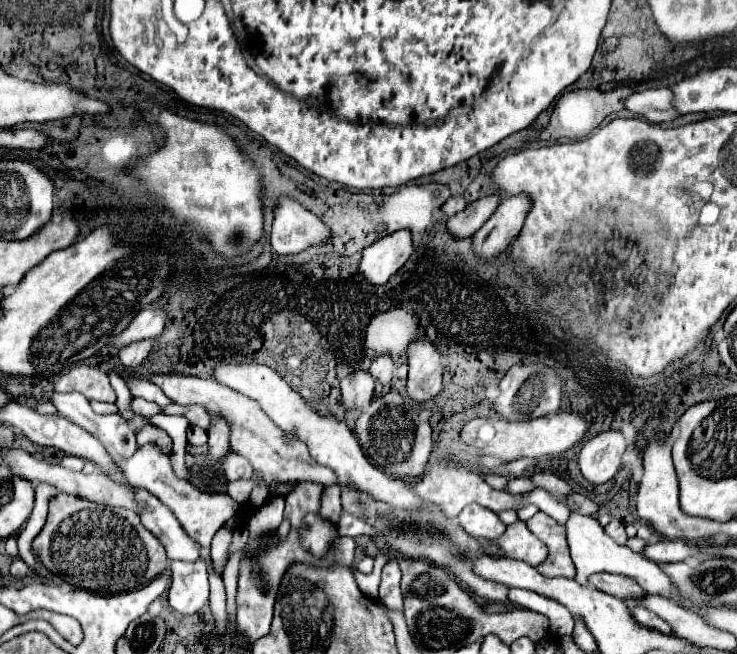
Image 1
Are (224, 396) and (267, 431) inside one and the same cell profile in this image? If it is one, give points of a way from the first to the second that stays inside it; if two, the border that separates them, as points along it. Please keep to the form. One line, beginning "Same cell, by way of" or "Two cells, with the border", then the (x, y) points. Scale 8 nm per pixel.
Same cell, by way of (247, 415)

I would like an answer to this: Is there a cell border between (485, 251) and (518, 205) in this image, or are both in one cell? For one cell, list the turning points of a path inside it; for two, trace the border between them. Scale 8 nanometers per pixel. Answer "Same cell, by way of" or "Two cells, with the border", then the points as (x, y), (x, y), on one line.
Same cell, by way of (502, 228)

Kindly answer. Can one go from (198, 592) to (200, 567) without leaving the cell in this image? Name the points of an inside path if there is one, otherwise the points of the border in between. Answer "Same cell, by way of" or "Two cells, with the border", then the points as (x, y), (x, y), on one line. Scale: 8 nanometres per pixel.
Same cell, by way of (202, 575)

